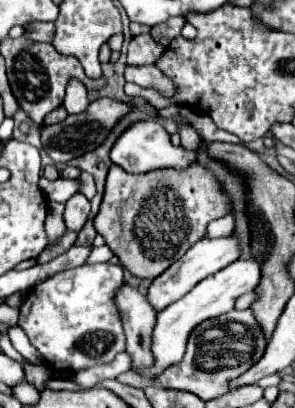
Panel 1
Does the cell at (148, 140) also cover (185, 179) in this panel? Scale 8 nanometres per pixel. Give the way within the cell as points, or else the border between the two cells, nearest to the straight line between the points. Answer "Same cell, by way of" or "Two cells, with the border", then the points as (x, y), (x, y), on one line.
Two cells, with the border (112, 164), (118, 165), (129, 173), (141, 174), (160, 168), (186, 169), (192, 162), (197, 160)

